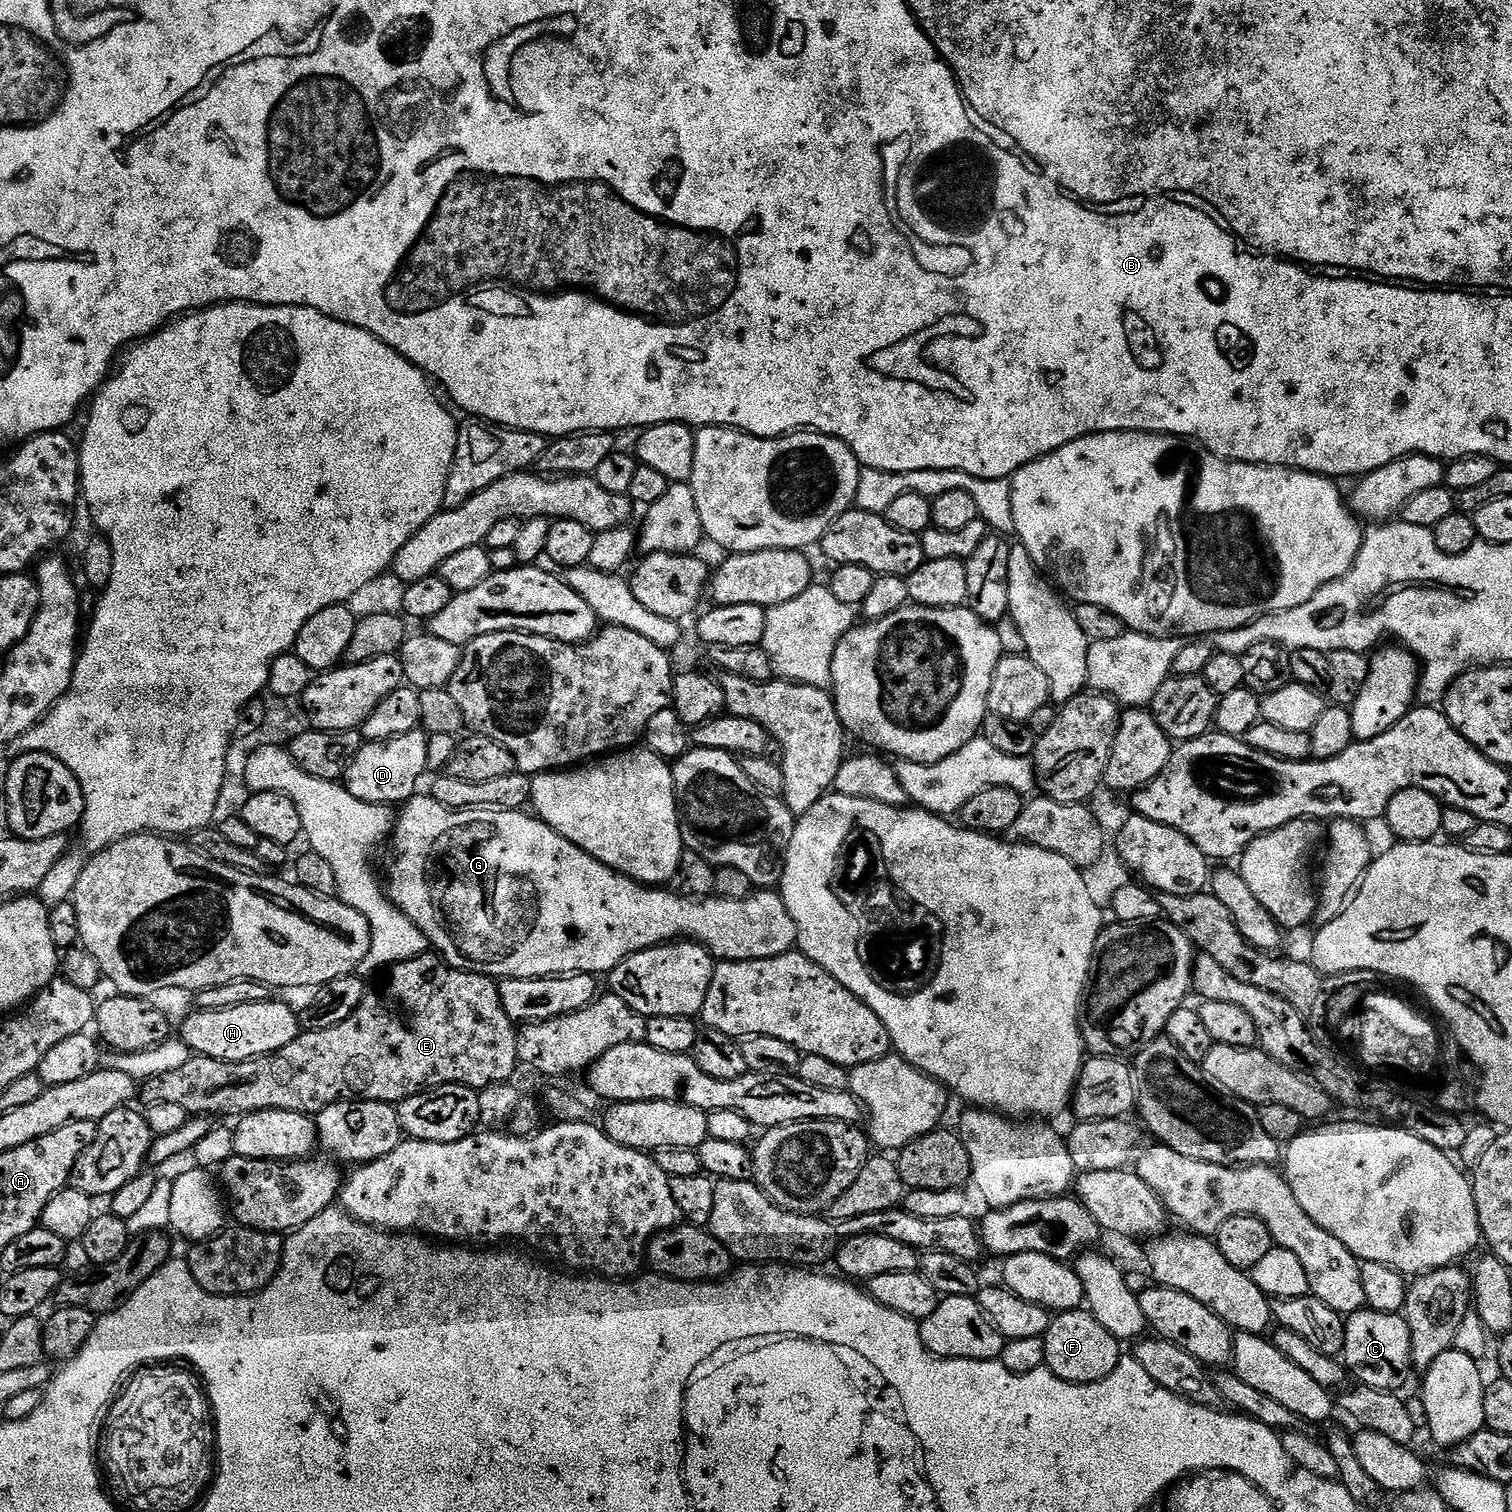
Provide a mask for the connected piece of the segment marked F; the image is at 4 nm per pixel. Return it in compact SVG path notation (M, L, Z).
M1083 1307L1075 1308L1073 1312L1055 1313L1043 1338L1046 1367L1071 1384L1093 1384L1104 1380L1118 1366L1122 1355L1121 1341L1116 1340L1114 1334L1110 1334L1110 1330L1106 1330L1106 1326Z

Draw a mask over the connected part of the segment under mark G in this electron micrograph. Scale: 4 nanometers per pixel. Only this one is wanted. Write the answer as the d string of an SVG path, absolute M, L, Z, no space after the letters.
M417 794L399 809L398 819L390 837L390 844L396 847L396 861L388 872L386 895L397 908L402 909L424 932L429 945L442 957L445 964L460 968L464 972L480 972L483 976L493 978L538 978L539 976L567 976L574 972L591 972L593 974L611 973L630 954L647 948L657 948L659 944L671 944L683 938L688 942L701 944L717 961L726 960L765 960L793 951L796 943L796 923L786 910L786 902L776 890L756 890L751 896L741 900L724 900L721 896L711 898L693 898L687 894L675 896L664 892L663 887L637 884L629 876L615 872L610 866L598 862L586 850L574 846L562 834L554 831L549 824L534 817L526 817L517 811L506 812L491 808L447 808L437 802L431 794Z

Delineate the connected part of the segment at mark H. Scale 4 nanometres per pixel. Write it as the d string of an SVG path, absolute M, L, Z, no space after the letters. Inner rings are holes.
M269 998L246 1006L234 1006L226 1010L196 1010L178 1028L179 1039L197 1056L218 1058L226 1062L252 1060L255 1056L269 1056L294 1042L301 1034L297 1009Z

